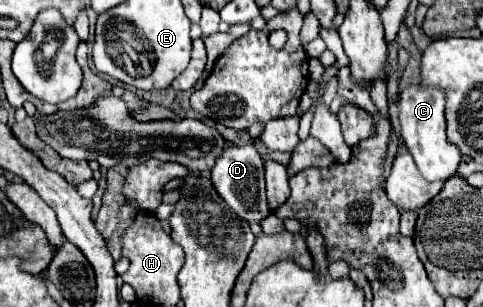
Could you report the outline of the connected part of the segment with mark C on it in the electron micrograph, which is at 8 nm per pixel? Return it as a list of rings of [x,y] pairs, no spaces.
[[[410,85],[400,95],[400,135],[426,181],[448,181],[460,165],[460,149],[446,139],[444,93],[438,87]]]

